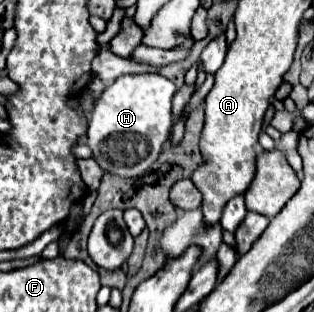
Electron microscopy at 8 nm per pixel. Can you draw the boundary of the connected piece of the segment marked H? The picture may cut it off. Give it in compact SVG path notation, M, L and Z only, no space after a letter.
M159 73L123 75L101 93L89 119L87 145L93 149L93 157L107 173L115 173L119 177L137 177L149 171L169 139L175 121L175 93L175 83Z

